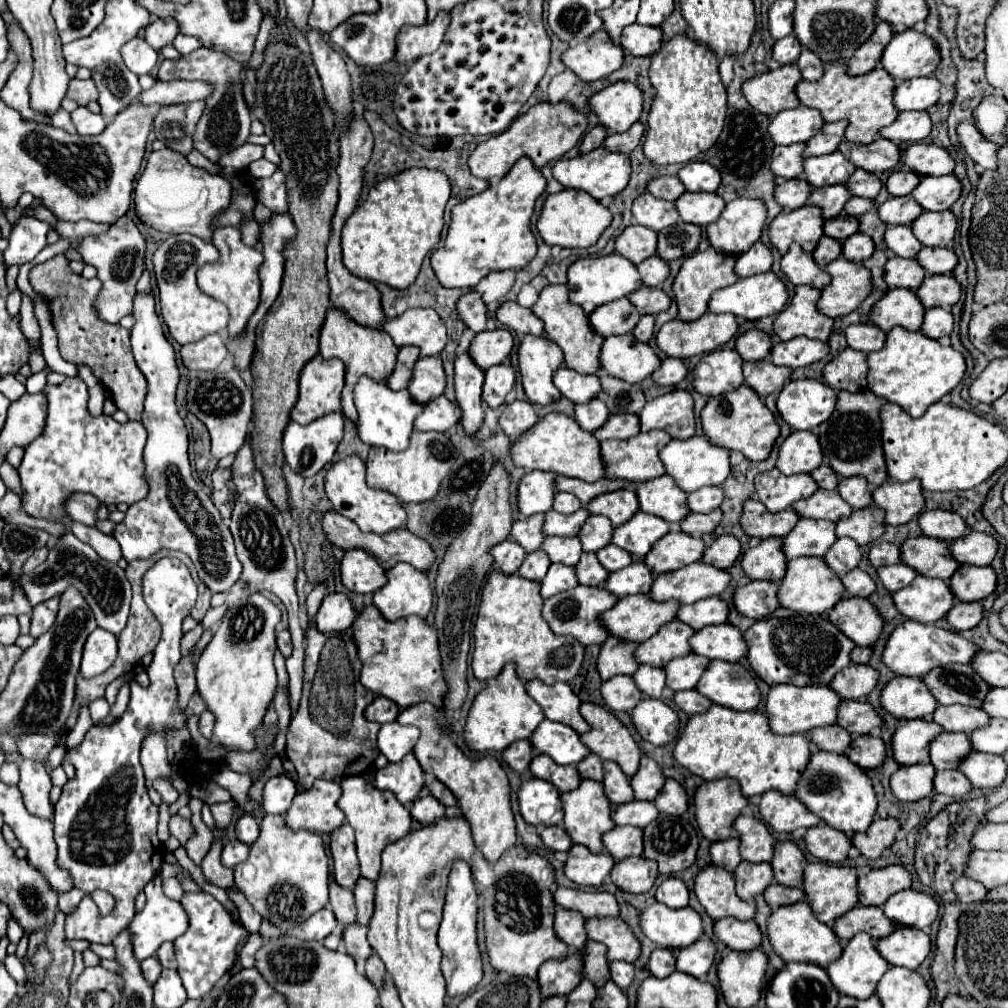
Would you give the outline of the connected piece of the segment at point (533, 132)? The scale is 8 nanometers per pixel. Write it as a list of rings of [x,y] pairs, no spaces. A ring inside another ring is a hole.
[[[562,100],[558,104],[552,102],[538,102],[526,114],[520,114],[516,122],[510,124],[508,130],[492,136],[486,142],[480,142],[476,150],[470,154],[468,164],[474,176],[484,180],[500,180],[510,172],[514,162],[522,156],[530,156],[536,168],[544,168],[550,160],[564,156],[576,142],[582,138],[588,126],[588,116],[576,110],[570,102]]]

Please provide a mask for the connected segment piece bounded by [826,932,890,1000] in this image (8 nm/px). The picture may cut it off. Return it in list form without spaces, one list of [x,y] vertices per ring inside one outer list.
[[[860,932],[846,944],[844,954],[832,962],[826,972],[840,994],[866,1000],[876,992],[878,980],[888,968],[890,964],[886,964],[874,948],[874,940],[866,936],[866,932]]]

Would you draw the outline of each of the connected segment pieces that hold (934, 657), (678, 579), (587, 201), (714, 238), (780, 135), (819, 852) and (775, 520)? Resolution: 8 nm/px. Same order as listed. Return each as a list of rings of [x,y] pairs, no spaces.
[[[908,620],[908,622],[900,624],[892,632],[892,636],[888,638],[882,660],[896,674],[920,676],[922,678],[922,676],[926,676],[926,672],[930,672],[930,668],[936,668],[936,666],[942,666],[942,664],[952,664],[952,662],[970,664],[978,652],[980,652],[980,648],[974,642],[962,638],[954,630],[944,630],[944,628],[938,628],[938,626],[918,624],[914,620]]]
[[[696,562],[676,572],[658,574],[650,588],[650,596],[656,602],[674,598],[682,604],[694,604],[710,596],[720,596],[728,588],[730,580],[732,576],[728,570],[718,570],[706,562]]]
[[[564,188],[558,194],[550,194],[544,202],[542,214],[538,218],[538,232],[542,240],[550,246],[562,246],[562,248],[588,248],[594,246],[600,238],[600,234],[612,224],[612,214],[606,206],[596,202],[588,192]]]
[[[738,198],[726,204],[718,222],[706,230],[710,246],[724,254],[742,254],[760,240],[766,226],[766,204],[762,200]]]
[[[798,106],[794,110],[782,110],[778,116],[770,122],[770,136],[776,144],[796,144],[806,142],[810,136],[816,136],[816,132],[822,130],[826,122],[822,120],[822,114],[808,106]]]
[[[828,824],[810,828],[804,840],[810,854],[814,854],[824,862],[834,862],[834,864],[844,862],[848,858],[848,850],[852,848],[852,840],[844,832],[838,832]]]
[[[746,500],[744,514],[740,518],[744,532],[752,538],[770,538],[770,536],[784,538],[798,520],[800,516],[792,508],[788,508],[786,512],[772,514],[760,500]]]

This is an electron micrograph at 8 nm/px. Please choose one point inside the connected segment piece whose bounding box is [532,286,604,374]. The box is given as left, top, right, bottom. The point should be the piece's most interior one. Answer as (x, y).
(566, 324)

